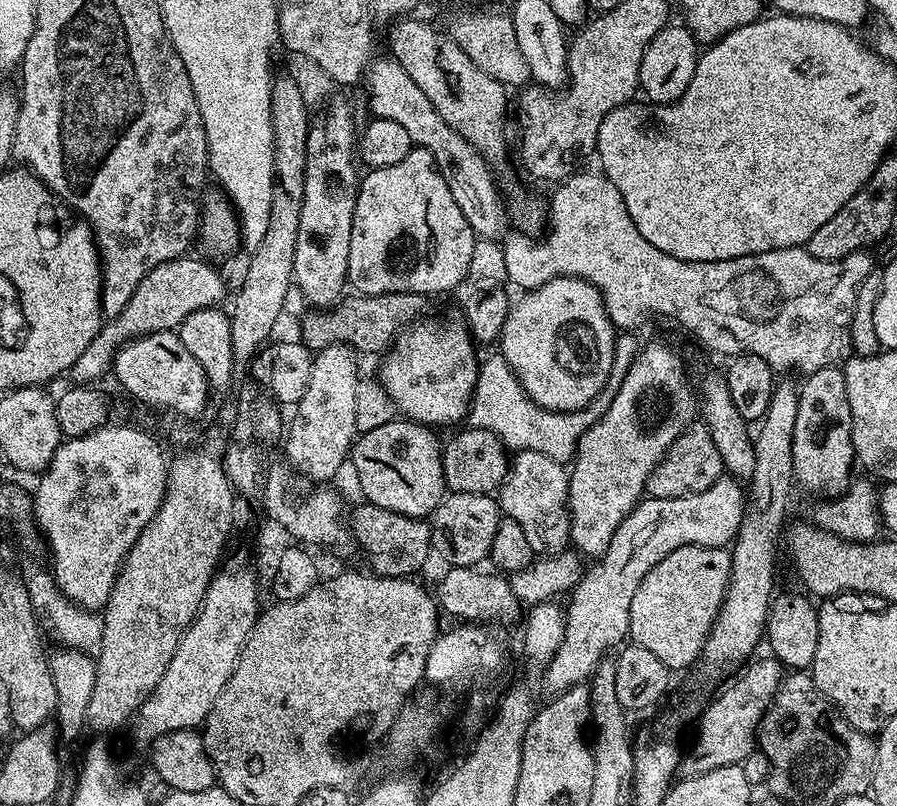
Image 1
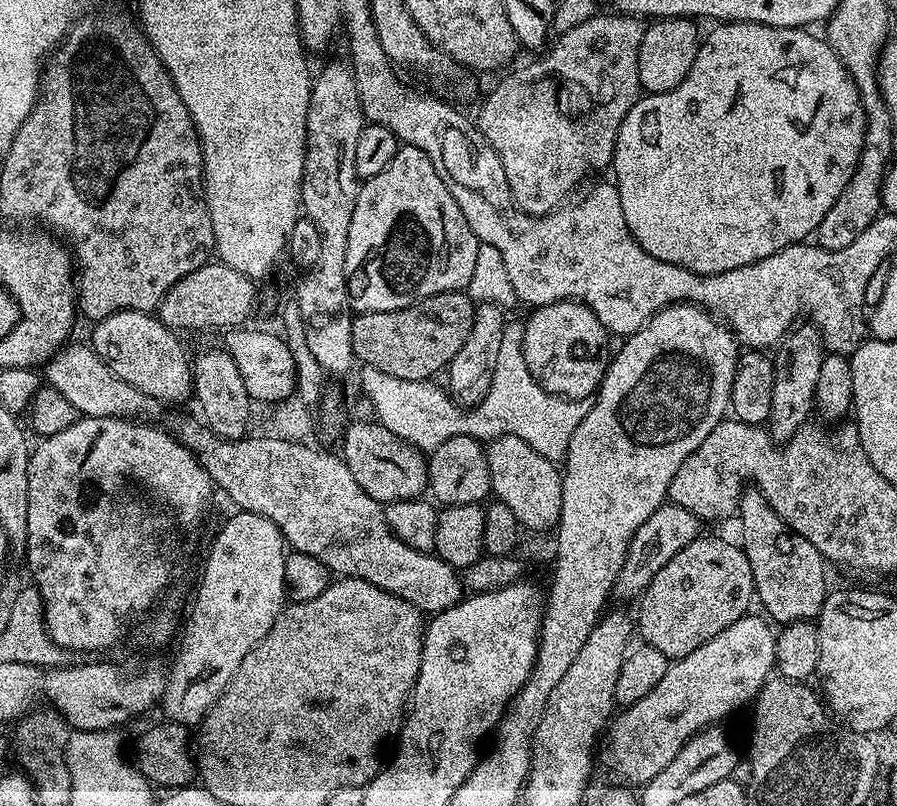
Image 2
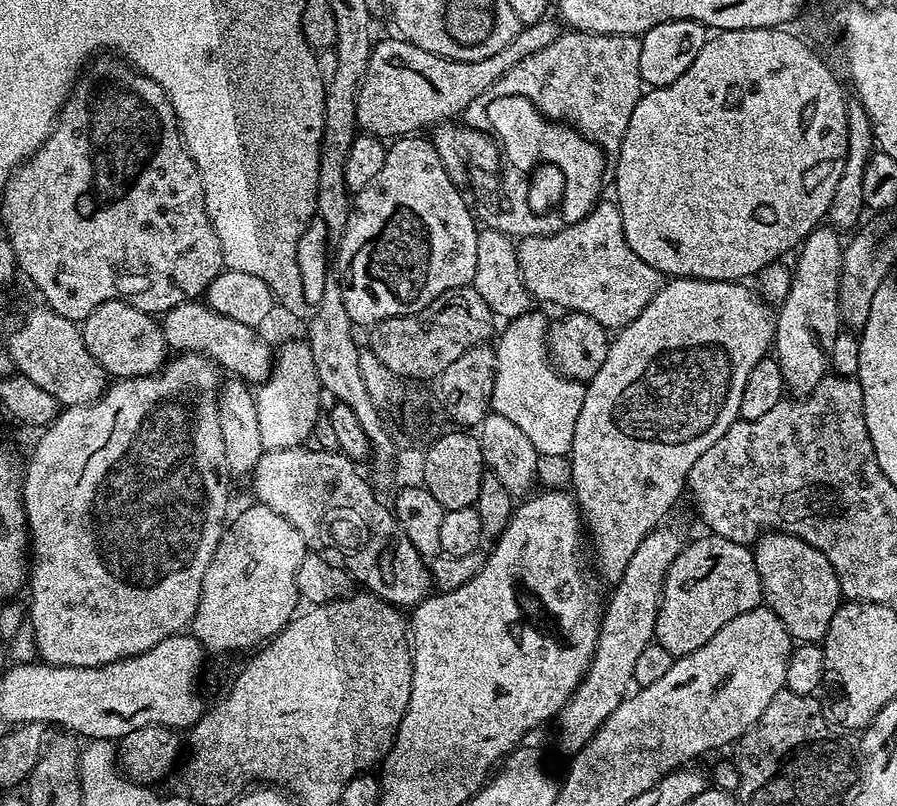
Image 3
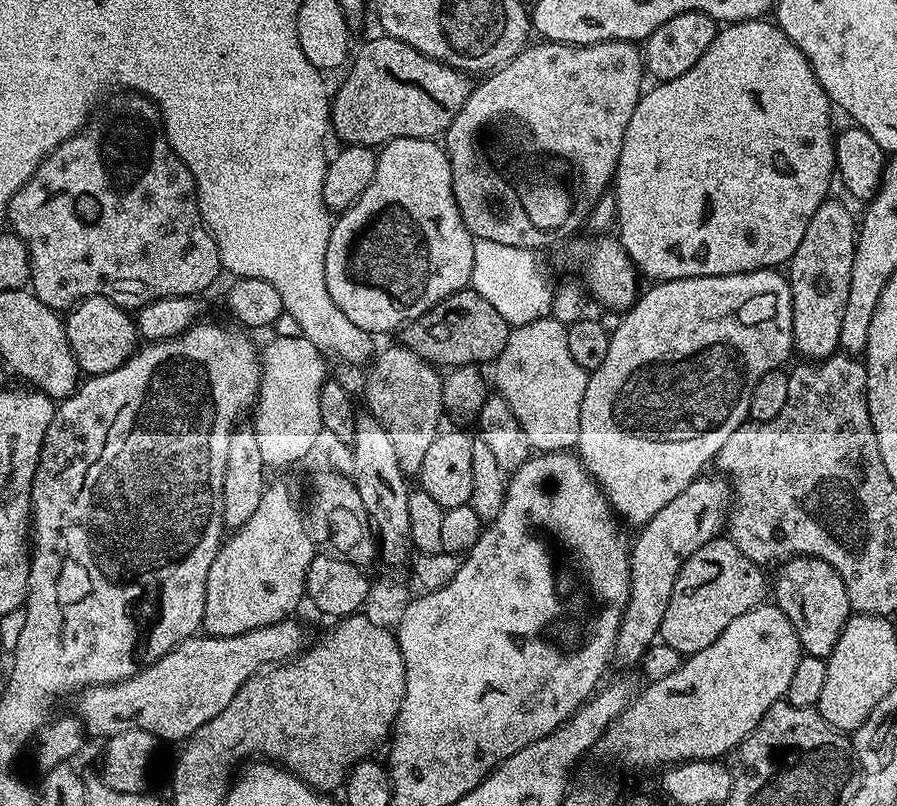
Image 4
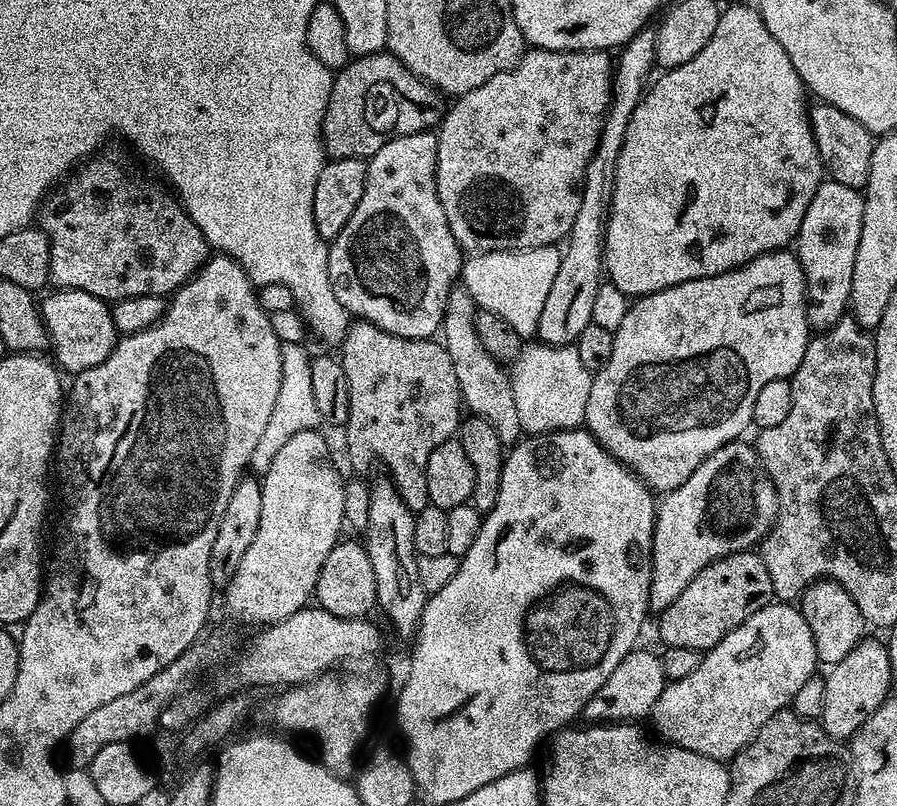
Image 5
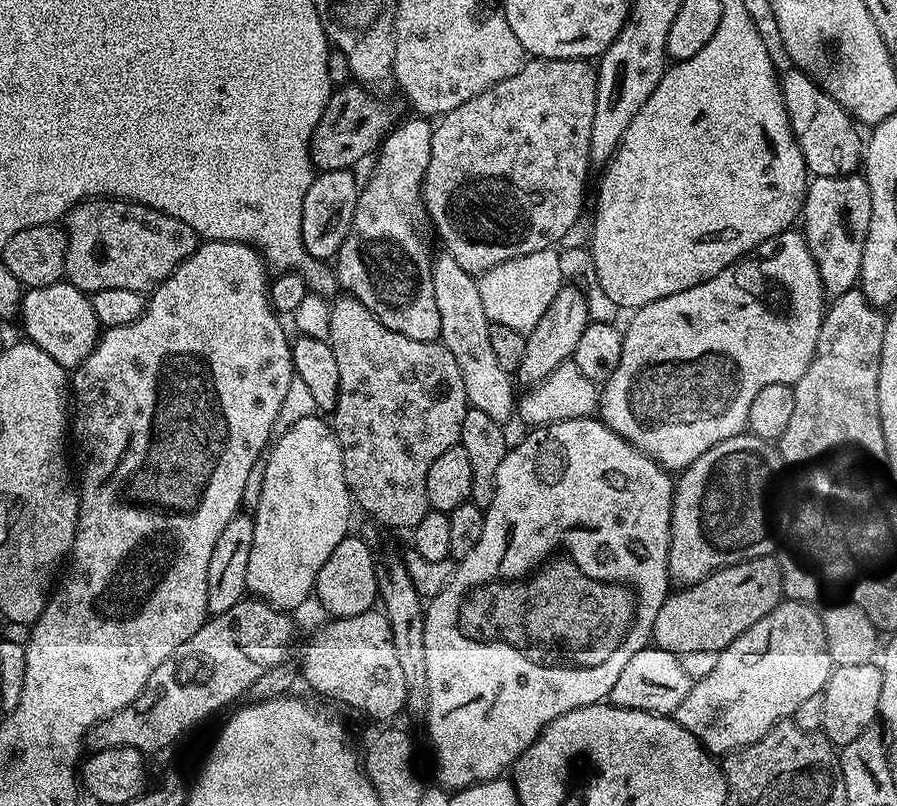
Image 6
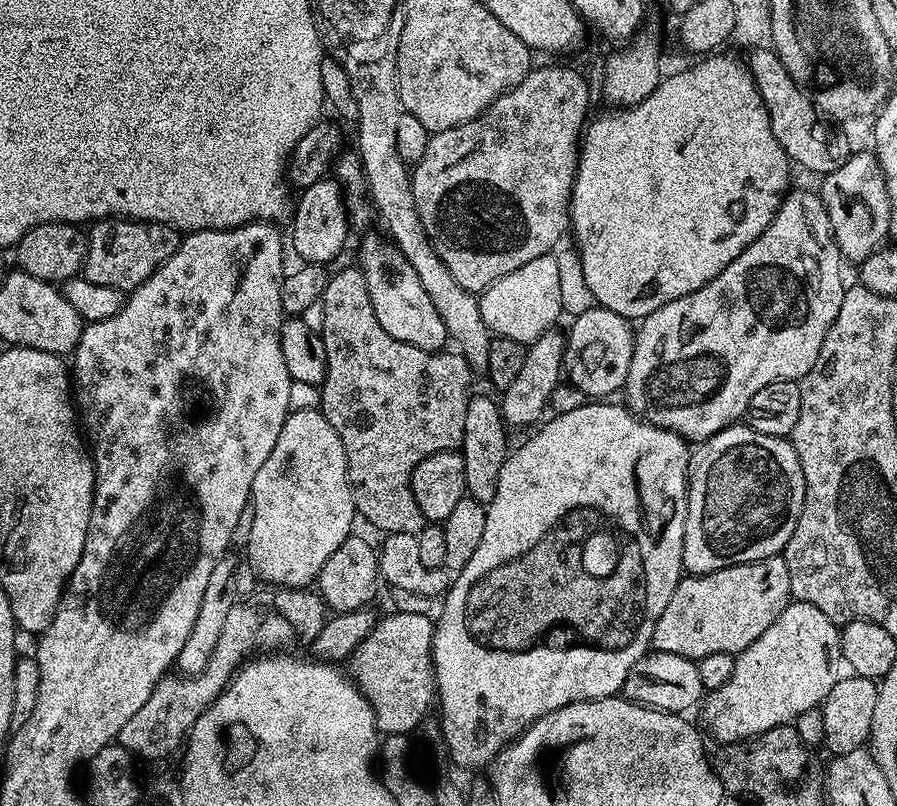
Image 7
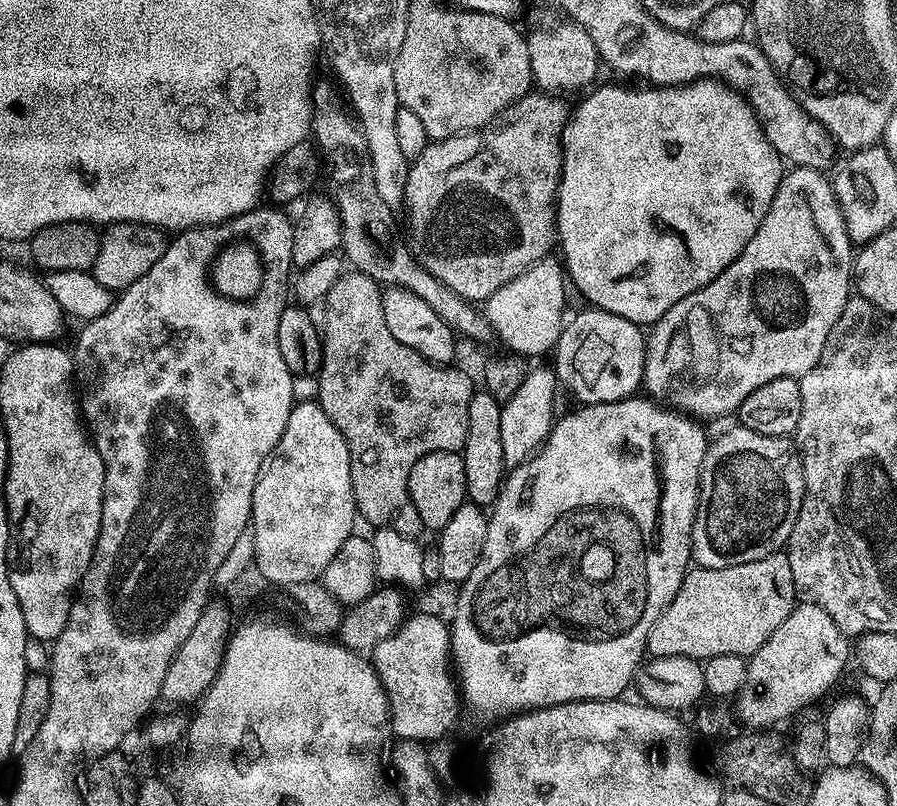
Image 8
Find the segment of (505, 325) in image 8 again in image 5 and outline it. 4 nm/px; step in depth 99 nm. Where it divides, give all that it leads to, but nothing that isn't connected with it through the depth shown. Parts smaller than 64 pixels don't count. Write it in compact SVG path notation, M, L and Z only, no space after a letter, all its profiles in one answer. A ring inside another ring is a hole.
M557 245L477 253L465 259L460 278L481 311L494 313L510 323L522 338L533 337L562 256Z

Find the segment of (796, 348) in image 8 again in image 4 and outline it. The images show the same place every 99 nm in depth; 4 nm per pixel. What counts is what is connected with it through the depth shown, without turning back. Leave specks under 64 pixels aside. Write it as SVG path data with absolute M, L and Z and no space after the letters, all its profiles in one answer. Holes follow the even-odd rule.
M759 268L756 272L743 272L742 274L730 274L729 276L695 276L694 278L682 278L681 280L662 280L651 285L652 289L641 291L638 299L627 312L619 317L619 324L616 328L611 329L608 338L608 349L606 350L606 358L602 362L602 366L591 369L588 377L588 385L586 386L586 398L582 398L582 422L578 430L578 442L576 448L580 461L584 464L584 469L588 475L596 481L596 485L604 493L612 511L621 521L625 520L628 524L636 524L635 526L643 526L650 522L650 518L654 518L654 514L658 514L658 510L662 510L662 506L666 506L666 502L674 502L674 498L678 498L678 494L682 494L682 490L686 490L686 486L690 486L705 471L707 464L711 465L716 459L718 450L722 450L722 446L726 442L726 438L730 438L730 434L734 434L734 430L738 430L740 424L745 423L749 419L748 407L750 406L750 394L754 390L754 386L758 382L758 378L762 378L762 374L777 371L788 360L788 355L793 355L792 346L792 291L788 285L788 277L783 271L776 268Z

